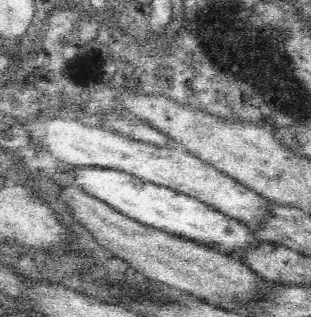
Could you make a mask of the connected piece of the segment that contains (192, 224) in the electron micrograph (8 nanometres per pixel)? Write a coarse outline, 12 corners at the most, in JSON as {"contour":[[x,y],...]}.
{"contour":[[111,168],[75,186],[121,214],[224,254],[255,234],[195,198]]}

